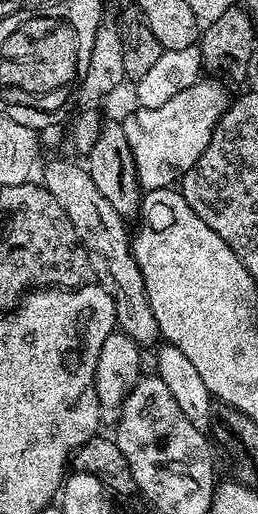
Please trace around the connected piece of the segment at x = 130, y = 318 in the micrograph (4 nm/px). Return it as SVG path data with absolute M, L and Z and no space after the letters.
M50 160L42 168L41 183L60 202L64 214L78 235L78 241L88 254L88 262L94 271L94 280L98 287L108 290L112 302L116 306L116 324L121 331L129 334L139 346L157 345L160 337L156 326L156 314L152 314L152 306L148 302L148 294L144 290L144 278L140 274L140 266L134 257L132 236L126 232L127 221L96 190L96 182L92 182L89 171L70 160Z

